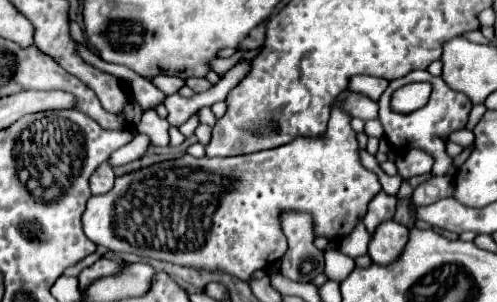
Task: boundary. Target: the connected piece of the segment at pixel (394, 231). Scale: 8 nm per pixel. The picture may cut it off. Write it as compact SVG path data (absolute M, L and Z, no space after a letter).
M386 220L372 234L368 254L376 264L390 264L400 256L406 242L408 242L408 228L398 224L396 220Z

